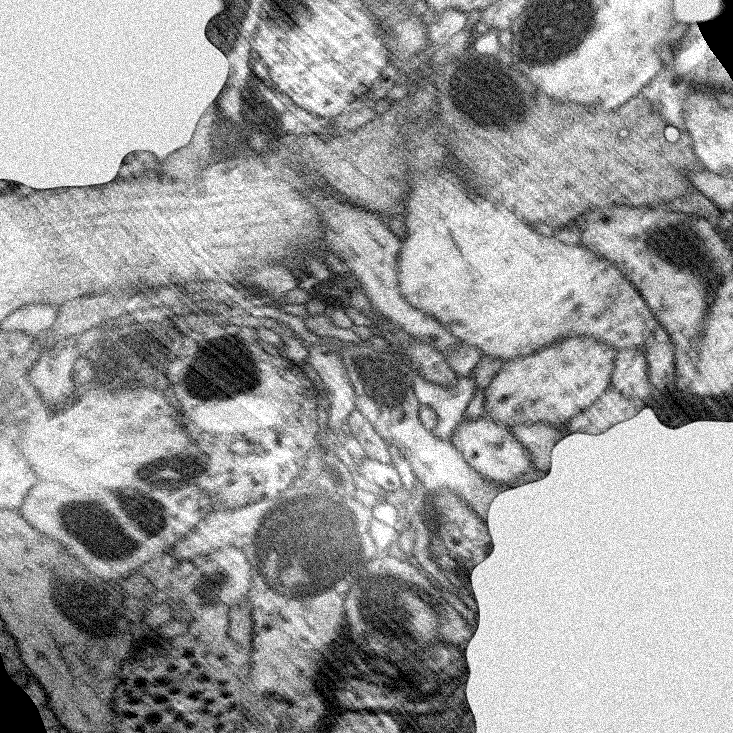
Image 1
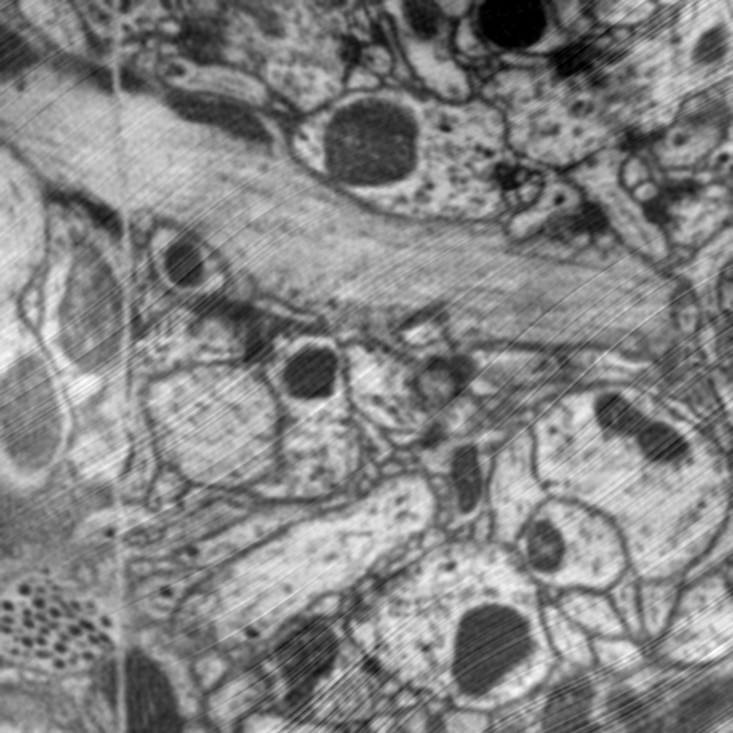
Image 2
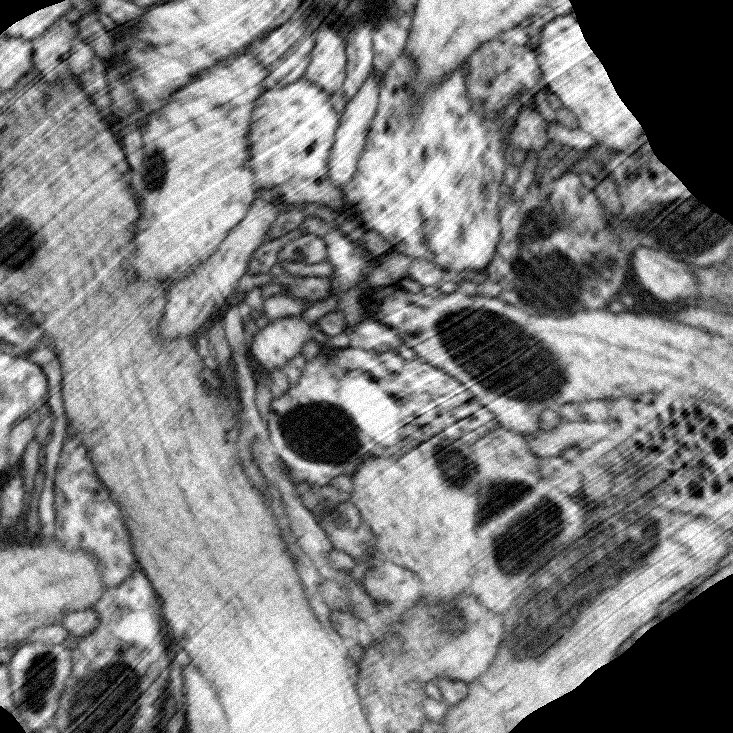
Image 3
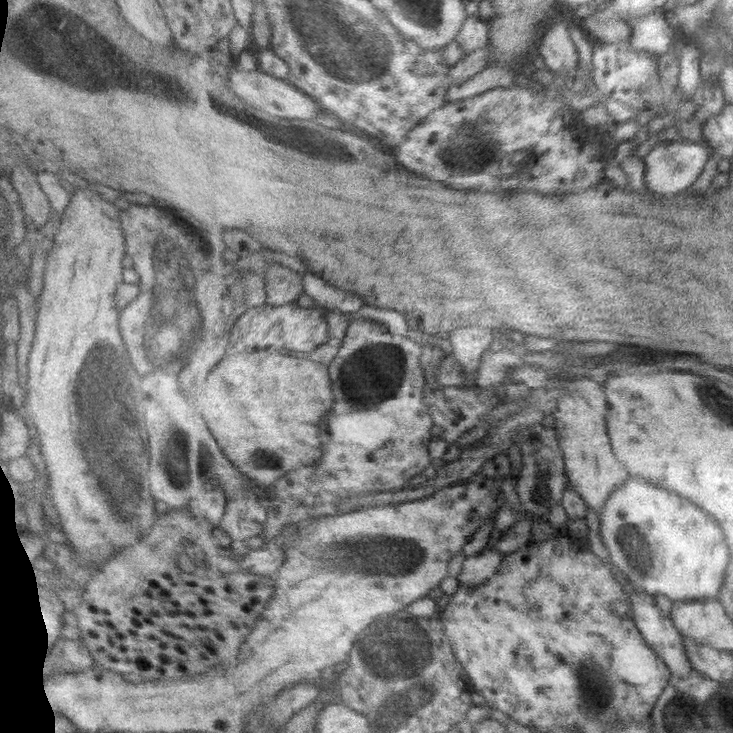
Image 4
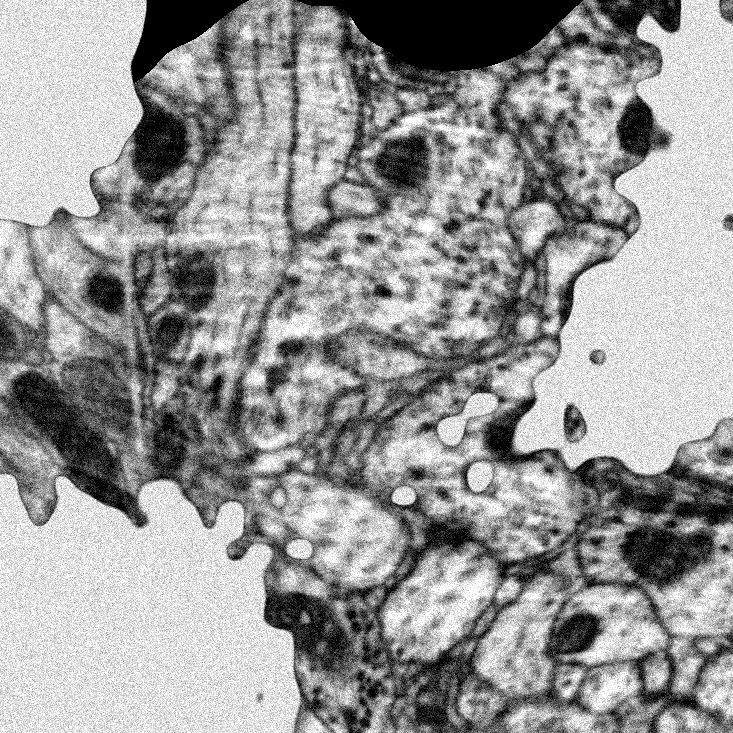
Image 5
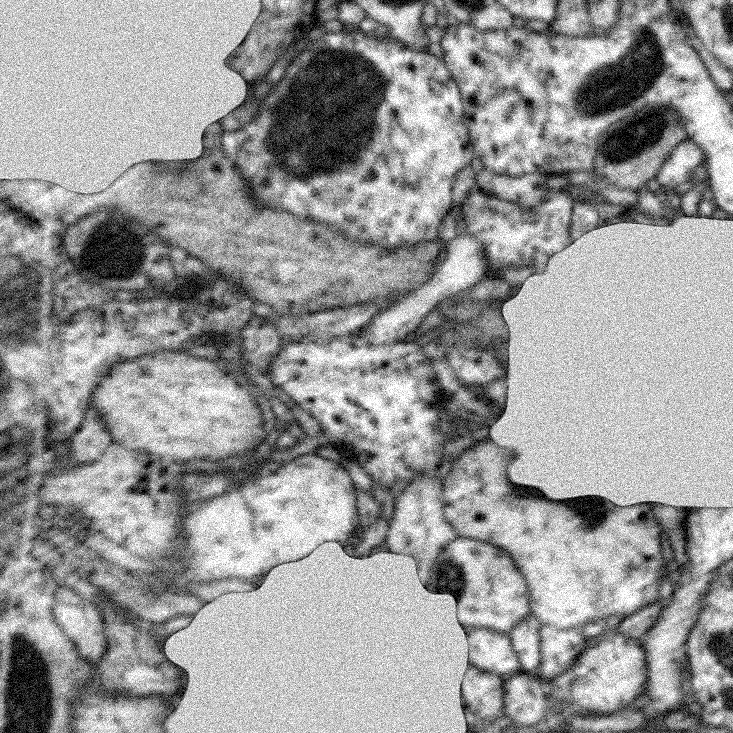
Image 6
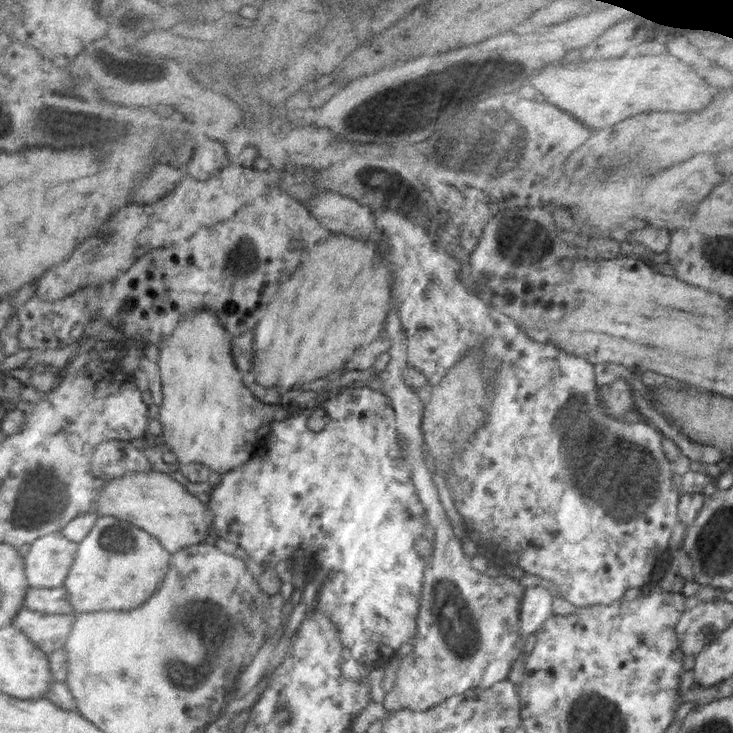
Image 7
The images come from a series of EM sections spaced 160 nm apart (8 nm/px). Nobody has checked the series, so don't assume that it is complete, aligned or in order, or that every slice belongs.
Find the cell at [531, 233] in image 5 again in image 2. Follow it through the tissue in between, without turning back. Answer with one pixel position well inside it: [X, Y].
[599, 170]

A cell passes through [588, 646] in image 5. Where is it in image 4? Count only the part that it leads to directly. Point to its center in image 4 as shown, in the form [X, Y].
[660, 541]

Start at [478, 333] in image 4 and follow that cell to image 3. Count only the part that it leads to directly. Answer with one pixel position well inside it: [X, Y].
[281, 339]

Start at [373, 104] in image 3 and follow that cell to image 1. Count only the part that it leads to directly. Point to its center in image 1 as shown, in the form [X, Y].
[492, 452]

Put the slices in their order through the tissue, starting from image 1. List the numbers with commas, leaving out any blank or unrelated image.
1, 3, 4, 2, 6, 7, 5

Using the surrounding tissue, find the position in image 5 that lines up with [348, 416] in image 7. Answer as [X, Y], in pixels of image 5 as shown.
[413, 458]

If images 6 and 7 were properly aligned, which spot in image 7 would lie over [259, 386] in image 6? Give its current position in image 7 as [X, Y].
[342, 368]

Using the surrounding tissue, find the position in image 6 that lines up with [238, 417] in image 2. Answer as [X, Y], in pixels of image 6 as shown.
[167, 394]

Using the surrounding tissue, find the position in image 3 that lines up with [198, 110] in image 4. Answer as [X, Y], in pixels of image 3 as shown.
[261, 724]

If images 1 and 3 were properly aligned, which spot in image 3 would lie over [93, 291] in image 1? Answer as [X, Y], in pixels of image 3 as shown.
[277, 562]

